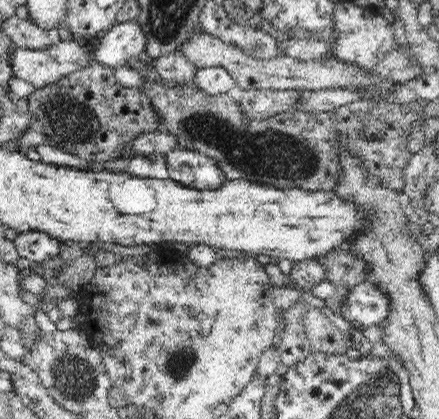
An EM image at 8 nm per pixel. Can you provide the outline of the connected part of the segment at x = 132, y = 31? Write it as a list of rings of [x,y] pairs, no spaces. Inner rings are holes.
[[[139,19],[117,24],[97,39],[97,63],[111,71],[133,56],[145,56],[147,44],[147,34]]]

